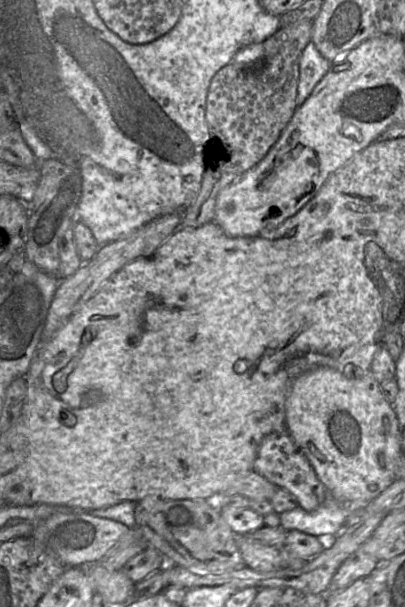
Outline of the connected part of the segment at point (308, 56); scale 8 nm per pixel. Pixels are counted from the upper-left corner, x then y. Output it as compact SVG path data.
M313 42L303 49L299 61L296 104L303 104L314 87L328 72L331 62L321 55Z

